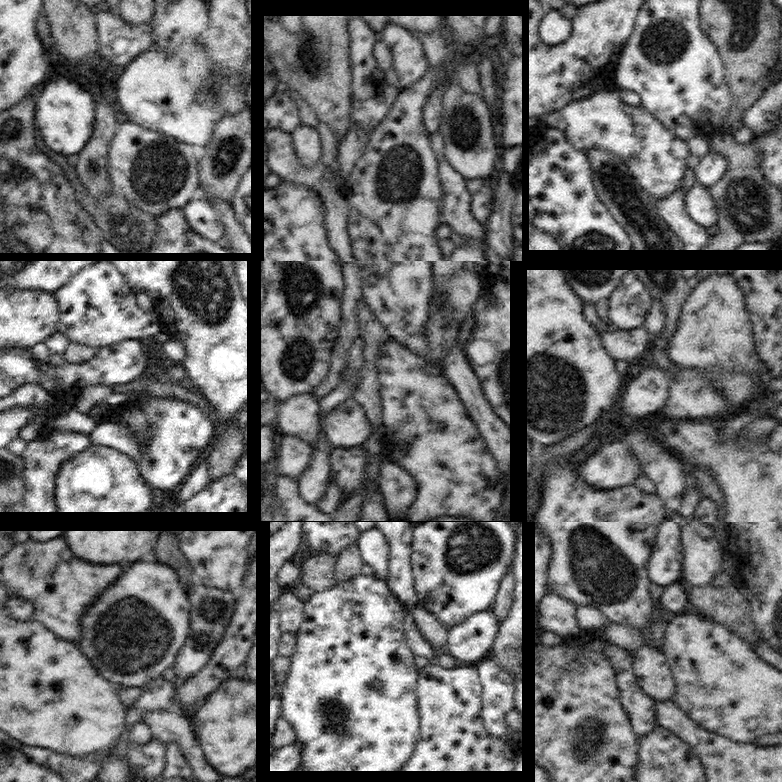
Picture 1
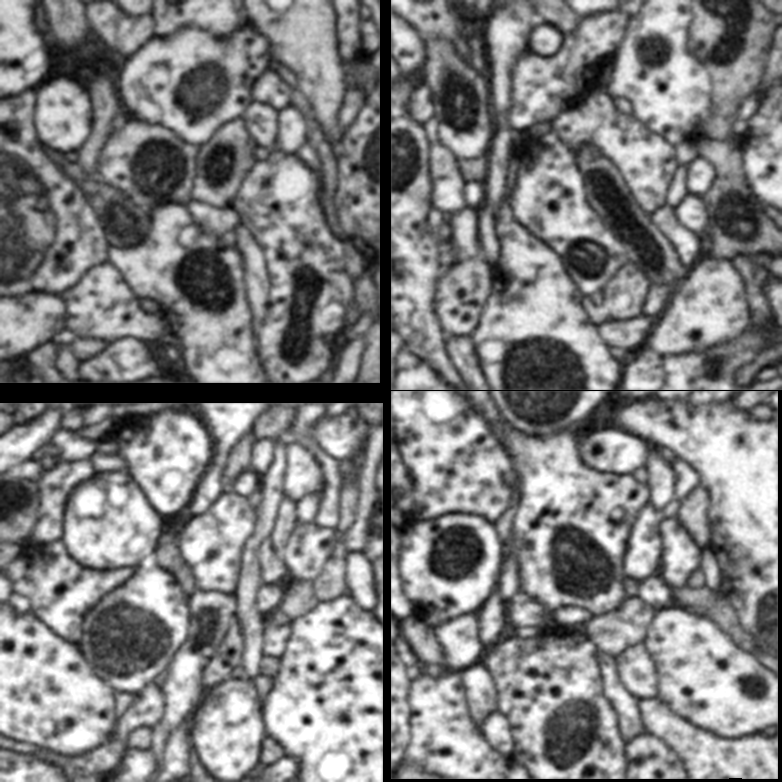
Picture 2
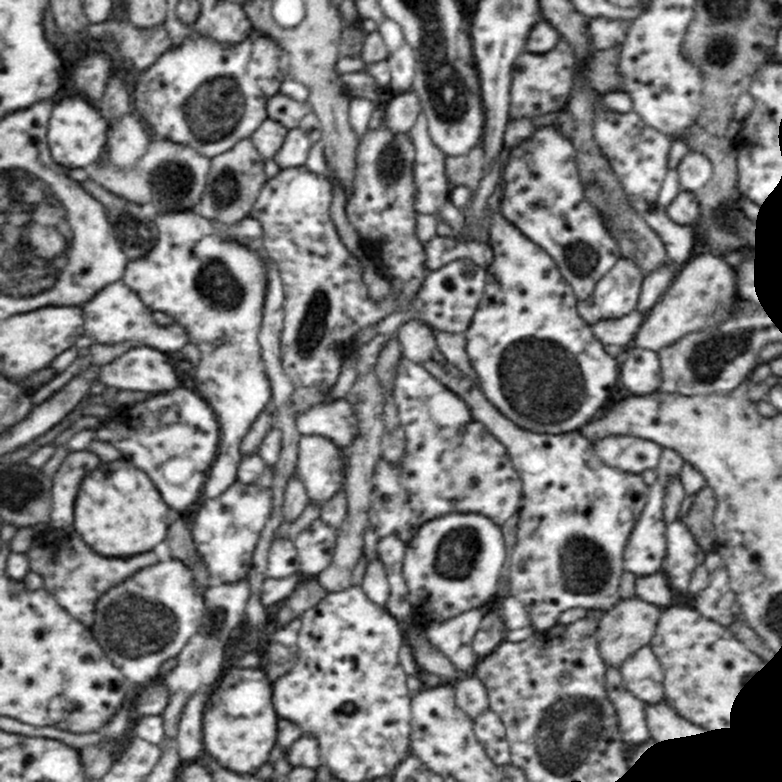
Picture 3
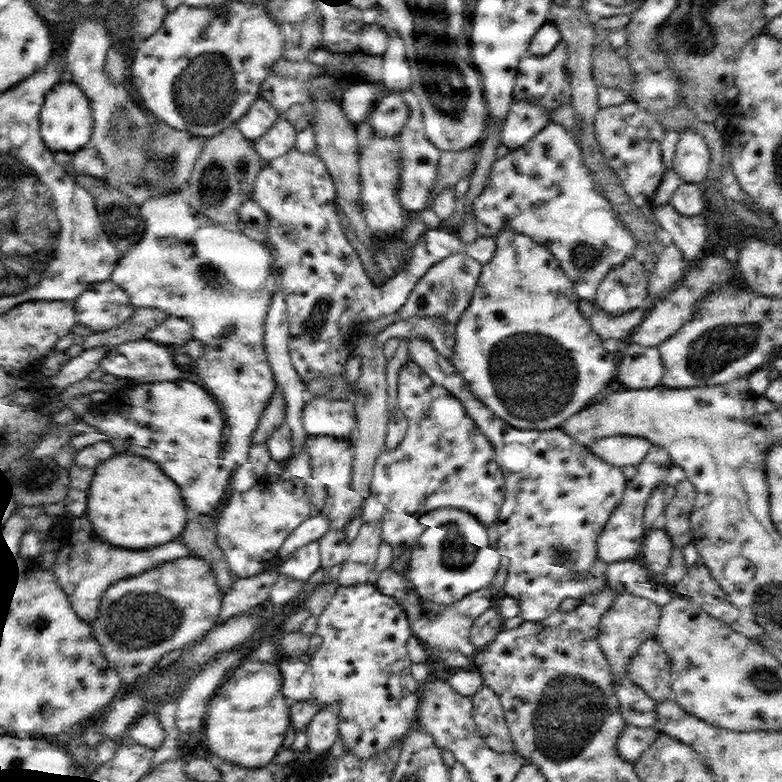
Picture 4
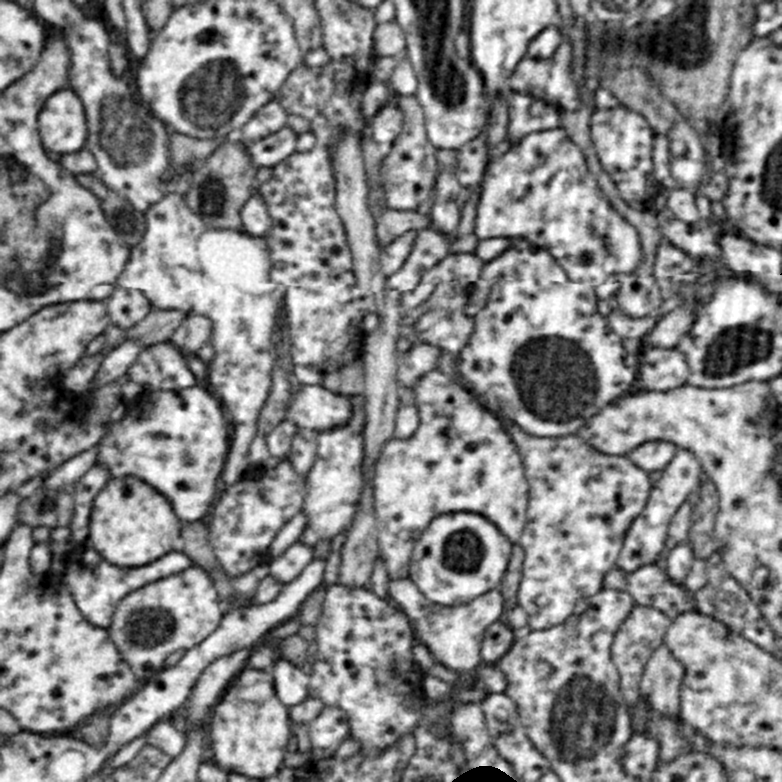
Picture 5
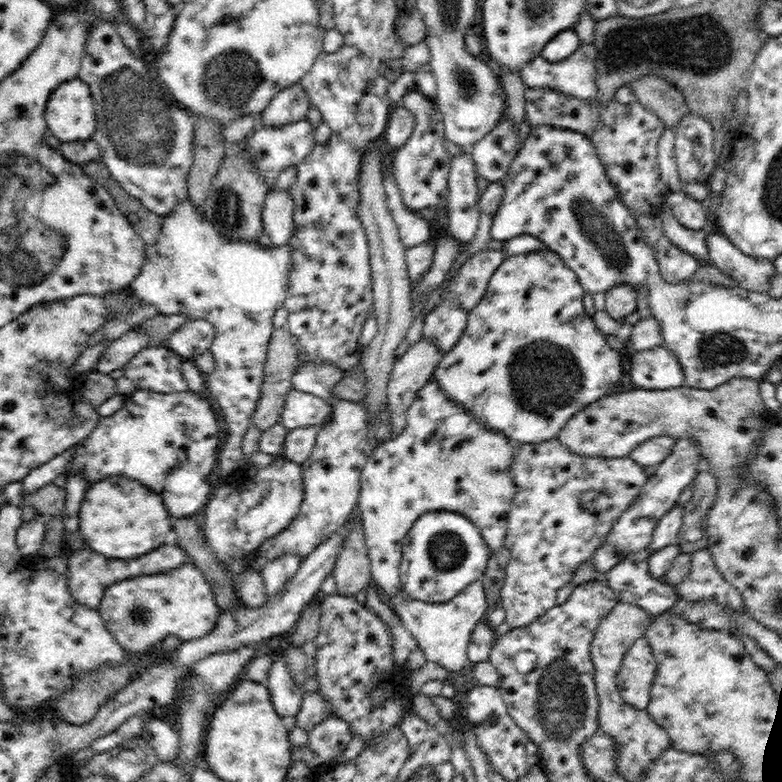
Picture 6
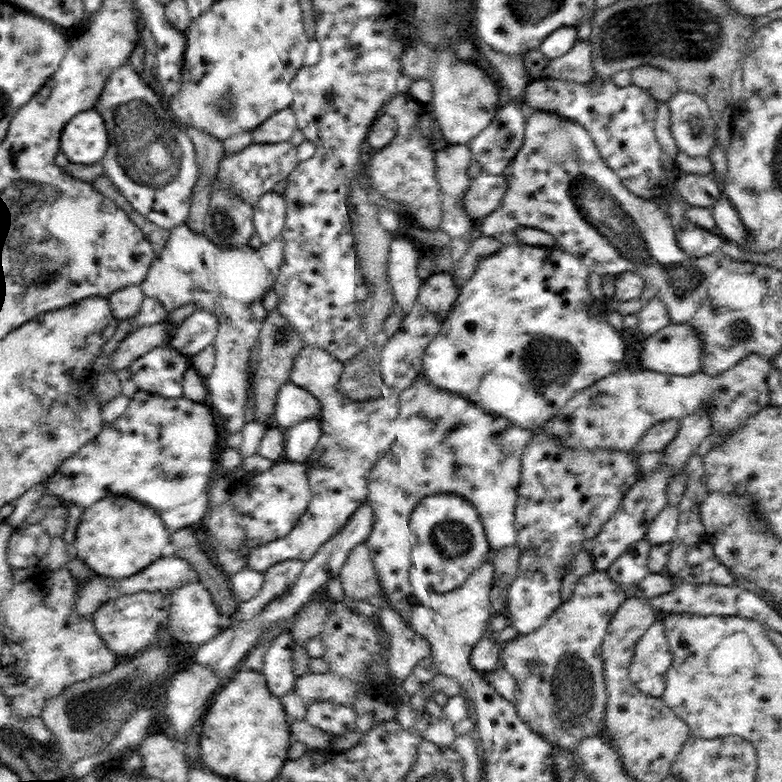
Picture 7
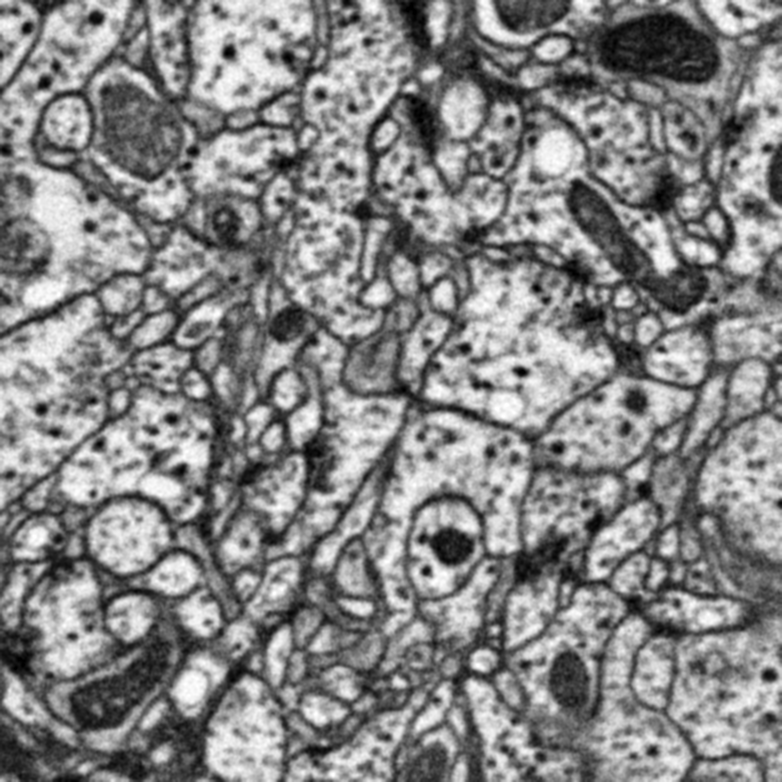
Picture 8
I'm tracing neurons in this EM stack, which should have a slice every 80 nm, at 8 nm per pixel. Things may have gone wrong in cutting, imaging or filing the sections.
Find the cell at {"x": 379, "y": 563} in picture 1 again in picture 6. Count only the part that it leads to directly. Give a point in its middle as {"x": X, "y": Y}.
{"x": 443, "y": 631}

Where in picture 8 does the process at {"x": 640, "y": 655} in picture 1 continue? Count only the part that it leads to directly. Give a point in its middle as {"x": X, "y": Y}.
{"x": 655, "y": 670}

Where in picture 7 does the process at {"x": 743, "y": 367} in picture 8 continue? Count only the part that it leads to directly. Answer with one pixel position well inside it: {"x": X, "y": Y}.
{"x": 611, "y": 415}

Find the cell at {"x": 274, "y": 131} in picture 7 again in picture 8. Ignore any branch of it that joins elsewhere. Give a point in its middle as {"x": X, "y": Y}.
{"x": 282, "y": 112}

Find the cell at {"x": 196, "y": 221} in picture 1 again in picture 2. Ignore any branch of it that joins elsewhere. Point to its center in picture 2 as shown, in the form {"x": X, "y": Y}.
{"x": 215, "y": 221}

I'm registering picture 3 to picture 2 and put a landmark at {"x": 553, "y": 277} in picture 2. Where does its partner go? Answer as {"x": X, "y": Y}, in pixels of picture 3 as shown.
{"x": 544, "y": 279}

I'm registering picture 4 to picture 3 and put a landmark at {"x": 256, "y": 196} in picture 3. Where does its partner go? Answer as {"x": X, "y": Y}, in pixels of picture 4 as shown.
{"x": 248, "y": 185}

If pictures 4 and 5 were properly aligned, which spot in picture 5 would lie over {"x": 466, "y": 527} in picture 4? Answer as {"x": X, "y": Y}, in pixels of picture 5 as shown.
{"x": 488, "y": 535}

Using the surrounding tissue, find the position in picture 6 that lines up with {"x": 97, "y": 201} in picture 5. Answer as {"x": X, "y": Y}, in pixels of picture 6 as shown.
{"x": 107, "y": 195}

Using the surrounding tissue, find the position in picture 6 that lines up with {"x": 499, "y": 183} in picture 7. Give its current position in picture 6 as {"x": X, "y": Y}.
{"x": 503, "y": 188}

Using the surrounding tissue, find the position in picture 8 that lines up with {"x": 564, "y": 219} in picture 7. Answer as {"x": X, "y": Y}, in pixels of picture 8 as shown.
{"x": 560, "y": 230}

